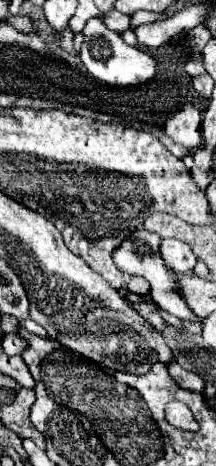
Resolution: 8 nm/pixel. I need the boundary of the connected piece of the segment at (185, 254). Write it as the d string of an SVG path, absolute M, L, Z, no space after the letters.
M163 239L159 245L159 253L165 265L173 269L173 273L189 273L197 263L197 257L189 249L189 245L179 239Z

